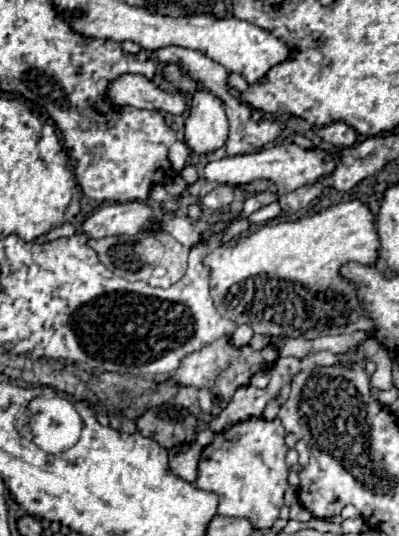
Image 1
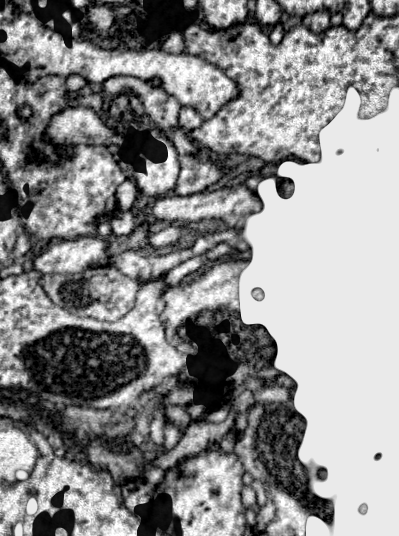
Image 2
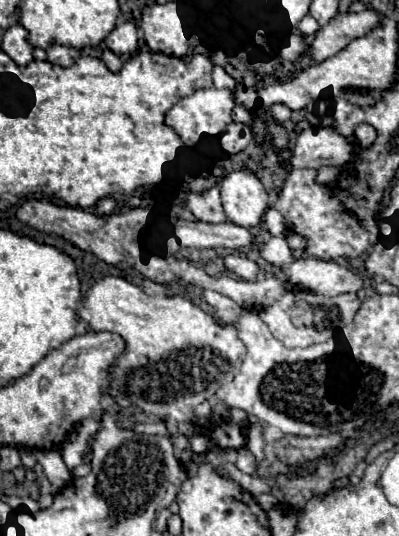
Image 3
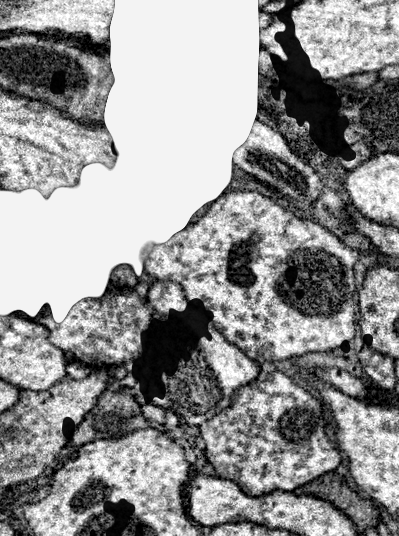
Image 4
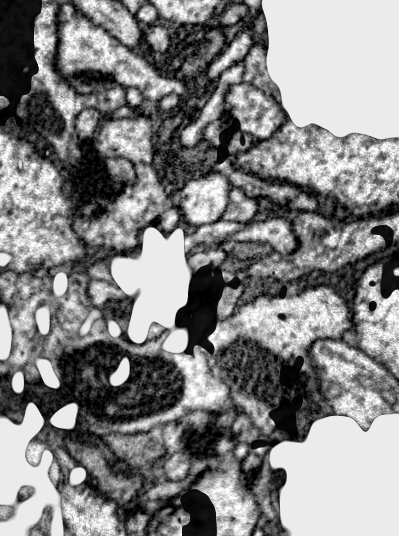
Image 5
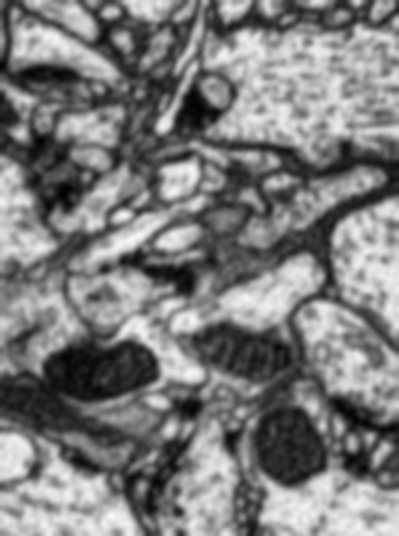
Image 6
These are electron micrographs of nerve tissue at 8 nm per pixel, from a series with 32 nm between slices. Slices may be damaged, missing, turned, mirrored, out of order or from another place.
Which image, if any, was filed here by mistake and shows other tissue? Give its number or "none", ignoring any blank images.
4

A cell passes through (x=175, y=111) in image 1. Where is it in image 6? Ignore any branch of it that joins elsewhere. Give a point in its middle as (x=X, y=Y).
(x=102, y=128)

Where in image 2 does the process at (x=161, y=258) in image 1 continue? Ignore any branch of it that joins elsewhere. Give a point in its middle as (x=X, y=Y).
(x=102, y=292)

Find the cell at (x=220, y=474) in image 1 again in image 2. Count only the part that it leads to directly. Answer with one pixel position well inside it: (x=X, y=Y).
(x=199, y=506)

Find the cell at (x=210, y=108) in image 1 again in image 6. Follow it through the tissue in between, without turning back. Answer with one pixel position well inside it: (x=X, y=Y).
(x=177, y=177)

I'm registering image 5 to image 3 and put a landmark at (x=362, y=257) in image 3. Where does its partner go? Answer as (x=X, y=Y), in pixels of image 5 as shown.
(x=84, y=245)

